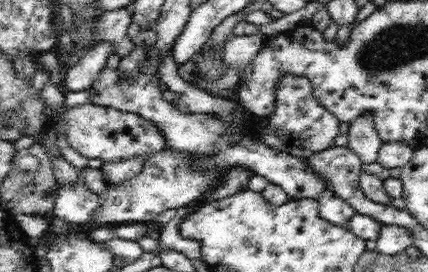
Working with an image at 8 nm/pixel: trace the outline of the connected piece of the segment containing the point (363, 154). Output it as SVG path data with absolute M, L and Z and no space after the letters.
M361 117L350 124L348 138L347 147L359 158L363 167L378 162L382 143L368 117Z

